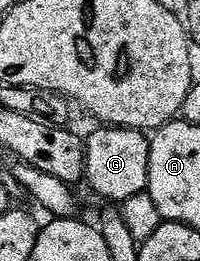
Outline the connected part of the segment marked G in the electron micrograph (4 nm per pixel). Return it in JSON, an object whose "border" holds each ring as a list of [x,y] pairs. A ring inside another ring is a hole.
{"border":[[[96,127],[96,132],[86,137],[87,167],[85,184],[107,200],[122,202],[137,194],[146,192],[149,178],[149,150],[151,142],[148,133],[132,128]]]}

